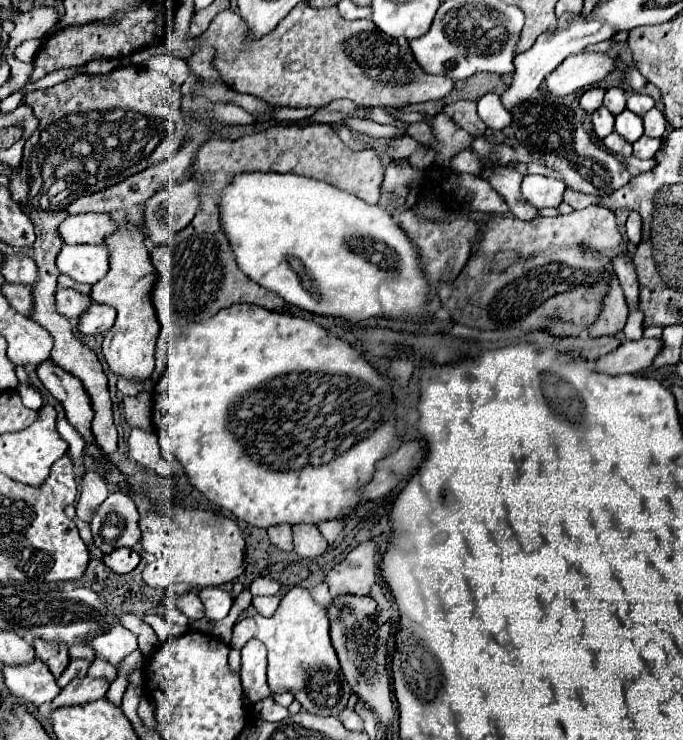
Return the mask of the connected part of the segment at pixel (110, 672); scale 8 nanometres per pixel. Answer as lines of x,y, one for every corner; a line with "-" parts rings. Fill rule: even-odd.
95,659
93,665
88,669
88,675
93,677
93,679
107,679
109,683
113,683
115,677
117,677
117,671
115,671
115,667
109,665
107,661

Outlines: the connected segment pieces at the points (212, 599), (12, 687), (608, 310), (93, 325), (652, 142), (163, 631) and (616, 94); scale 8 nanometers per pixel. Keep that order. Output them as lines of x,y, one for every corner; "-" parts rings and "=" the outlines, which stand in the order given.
205,587
199,591
199,597
205,605
205,617
219,621
223,617
227,617
229,607
233,603
233,597
229,591
223,591
219,587
=
35,659
29,665
17,665
17,667
5,665
3,677
5,685
17,699
31,703
35,707
49,705
61,691
49,667
39,659
=
615,277
611,281
609,293
607,293
603,305
605,307
603,307
601,315
597,317
597,321
589,329
591,337
615,337
615,335
619,335
623,331
623,327
627,323
629,311
627,311
627,305
625,305
621,285
619,285
619,281
=
91,303
91,307
79,319
79,331
85,335
101,335
115,323
115,309
103,303
=
641,137
633,143
633,155
637,159
651,159
655,157
655,153
659,151
661,147
661,139
651,139
651,137
=
143,615
141,619
143,619
147,625
153,627
153,631
159,635
159,641
161,641
161,643
165,643
165,641
169,639
169,623
167,623
165,617
161,617
161,615
=
613,87
605,91
605,103
603,103
613,115
619,115
625,109
625,93
621,87

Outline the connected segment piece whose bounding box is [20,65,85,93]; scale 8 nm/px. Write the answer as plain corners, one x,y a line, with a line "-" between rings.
85,65
55,70
35,83
27,83
20,89
20,91
29,93
37,89
46,89
52,87
53,85
62,83
63,81
77,76
80,69
84,66

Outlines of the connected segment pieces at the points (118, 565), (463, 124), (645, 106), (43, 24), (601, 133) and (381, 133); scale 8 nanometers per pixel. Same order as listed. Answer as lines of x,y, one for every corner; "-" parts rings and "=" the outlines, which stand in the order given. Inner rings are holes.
121,547
121,549
111,551
111,555
105,555
103,561
113,573
129,573
139,565
139,555
133,549
=
465,99
465,101
449,103
449,105
443,107
443,113
473,137
483,135
485,129
487,129
487,125
477,115
477,101
=
633,93
627,99
627,109
633,111
635,115
645,115
649,109
653,109
653,105
655,105
655,101
651,97
639,95
639,93
=
41,7
41,9
31,9
27,13
21,13
15,17
15,27
9,35
9,45
7,49
17,49
23,41
29,39
39,39
43,37
45,31
49,31
57,23
55,19
55,9
=
599,107
599,109
591,115
591,121
593,121
593,129
595,129
595,133
597,133
599,139
605,139
609,133
613,133
615,117
613,117
605,107
=
347,117
347,119
343,121
343,125
349,127
349,129
353,129
353,131
367,133
367,135
371,135
371,137
391,137
391,139
393,139
393,137
399,135
397,127
393,127
393,125
379,125
379,123
371,121
371,119

